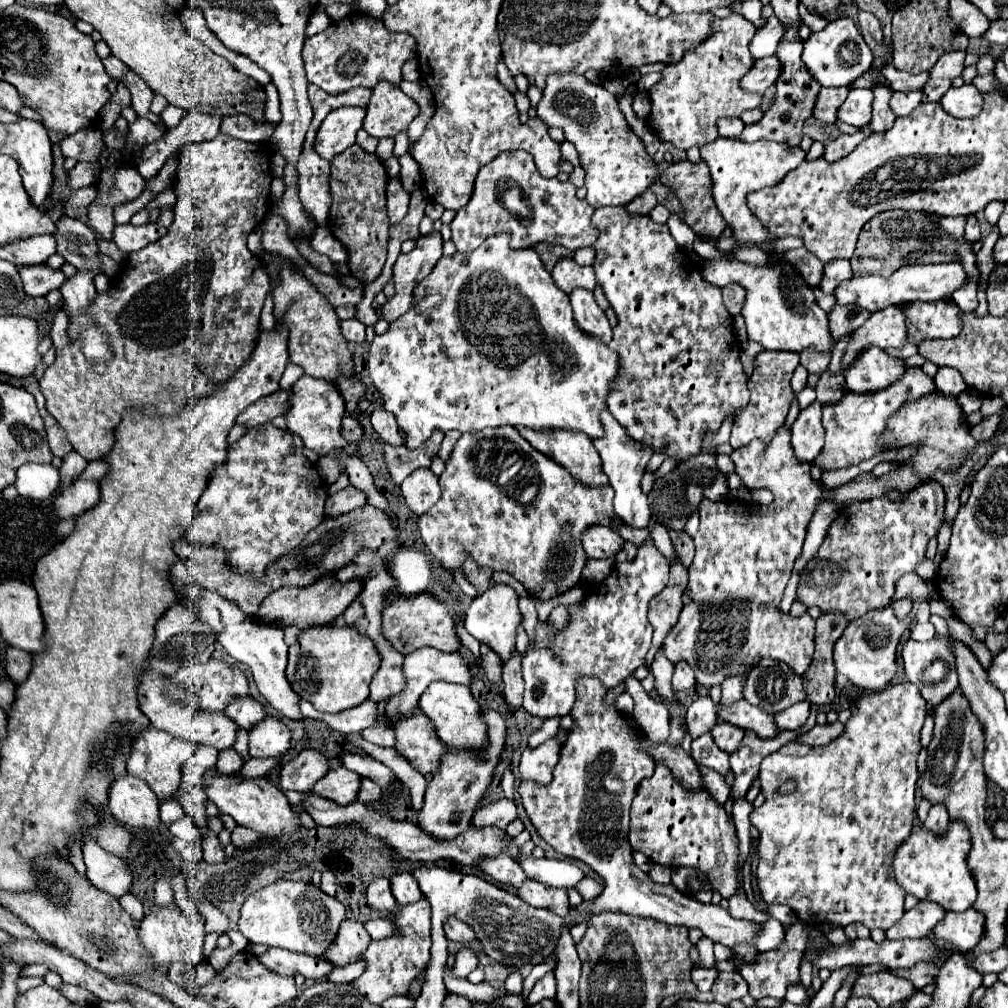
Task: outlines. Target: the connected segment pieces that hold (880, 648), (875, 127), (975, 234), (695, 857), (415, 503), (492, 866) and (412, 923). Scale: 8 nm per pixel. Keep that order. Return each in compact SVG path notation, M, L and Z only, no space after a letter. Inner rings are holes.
M920 600L913 603L913 609L904 621L896 619L890 605L882 607L880 611L870 611L860 619L852 621L846 627L844 635L834 645L836 671L860 689L868 689L868 691L884 689L890 683L890 679L896 675L896 647L900 643L902 633L909 628L912 619L915 618L920 604Z
M880 87L880 91L874 91L874 117L870 121L872 133L882 133L882 131L892 129L892 125L896 121L896 115L888 107L890 95L892 95L892 91L884 91L884 87Z
M968 215L968 223L966 223L964 237L966 237L970 243L980 241L980 227L978 227L978 221L974 219L974 215Z
M656 763L654 775L640 783L640 791L630 807L628 841L634 851L644 853L652 863L664 867L696 867L704 871L716 891L724 899L736 893L736 865L738 865L738 837L726 809L716 803L708 791L684 791L672 771L664 763ZM708 799L710 811L704 809Z
M430 469L408 475L408 479L404 479L400 489L402 489L402 497L404 497L406 505L418 517L424 515L428 511L428 507L432 507L442 495L438 479Z
M498 853L494 857L482 857L476 867L490 875L494 881L512 887L520 887L520 883L526 879L524 871L520 871L520 867L516 867L516 863L512 863L512 859L508 859L508 855L504 853Z
M426 899L406 905L394 919L398 925L398 933L394 937L372 941L370 947L364 951L362 959L368 961L366 971L352 981L352 987L360 991L370 1003L380 1005L388 997L406 995L412 979L428 965L430 961L430 907Z

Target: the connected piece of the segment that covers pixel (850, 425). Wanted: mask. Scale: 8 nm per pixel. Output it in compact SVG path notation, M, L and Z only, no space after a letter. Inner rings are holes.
M910 367L892 387L868 395L852 395L846 393L844 399L838 405L826 405L824 407L824 419L822 425L826 429L826 447L820 451L820 455L812 461L812 465L820 467L822 471L834 471L844 469L850 465L858 465L878 451L876 439L880 437L880 431L884 431L884 423L892 411L900 409L900 403L906 403L908 399L918 399L920 395L930 395L936 391L934 381L918 367Z

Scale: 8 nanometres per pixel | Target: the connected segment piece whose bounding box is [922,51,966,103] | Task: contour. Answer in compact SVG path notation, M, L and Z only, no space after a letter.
M952 51L948 55L940 57L940 63L936 63L936 67L932 67L930 71L930 79L926 81L924 89L922 89L922 103L930 103L930 101L938 101L944 91L948 91L950 81L958 75L962 75L964 69L964 51Z

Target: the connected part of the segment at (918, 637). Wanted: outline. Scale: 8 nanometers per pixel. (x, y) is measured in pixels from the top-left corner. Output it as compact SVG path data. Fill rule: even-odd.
M916 623L916 625L912 627L910 637L912 637L914 641L928 641L928 639L934 637L934 627L932 627L930 623Z

